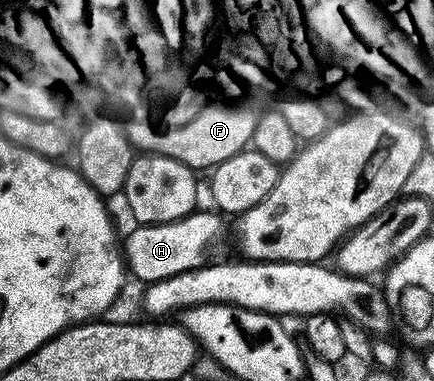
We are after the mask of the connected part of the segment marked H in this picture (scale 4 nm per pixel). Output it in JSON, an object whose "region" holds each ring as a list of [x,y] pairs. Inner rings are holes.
{"region":[[[195,211],[176,222],[139,224],[132,228],[134,230],[122,243],[123,256],[131,276],[149,285],[176,273],[205,266],[210,257],[208,251],[221,237],[224,225],[217,212],[201,211]]]}

